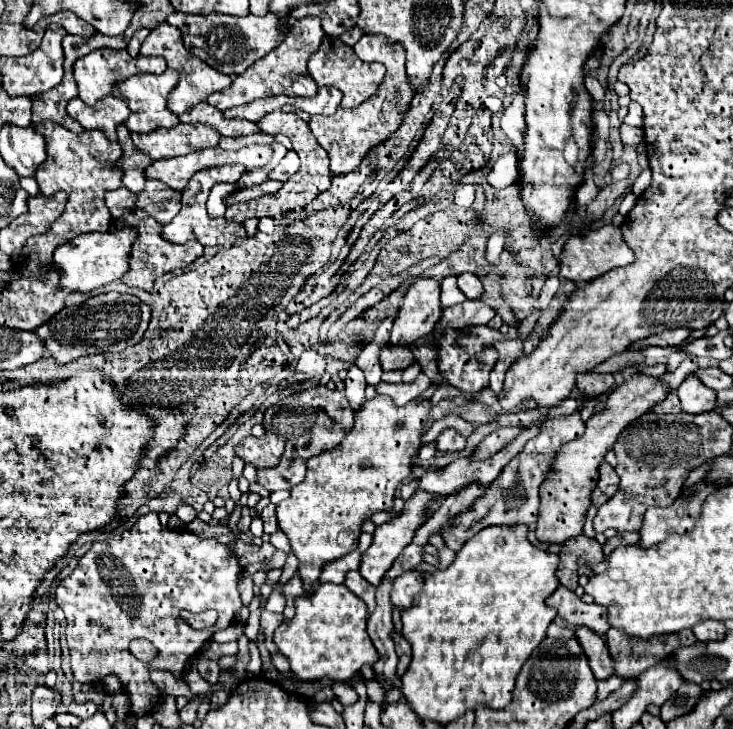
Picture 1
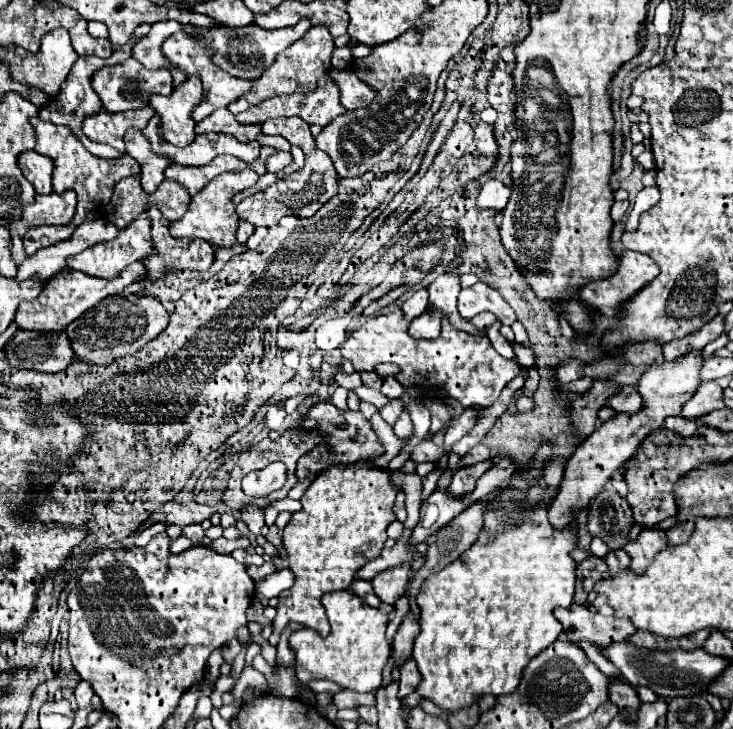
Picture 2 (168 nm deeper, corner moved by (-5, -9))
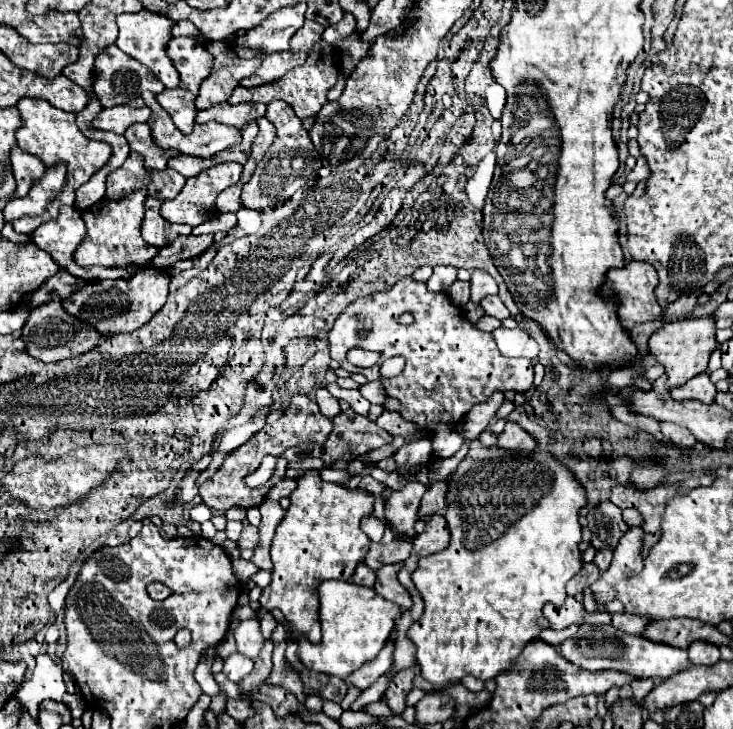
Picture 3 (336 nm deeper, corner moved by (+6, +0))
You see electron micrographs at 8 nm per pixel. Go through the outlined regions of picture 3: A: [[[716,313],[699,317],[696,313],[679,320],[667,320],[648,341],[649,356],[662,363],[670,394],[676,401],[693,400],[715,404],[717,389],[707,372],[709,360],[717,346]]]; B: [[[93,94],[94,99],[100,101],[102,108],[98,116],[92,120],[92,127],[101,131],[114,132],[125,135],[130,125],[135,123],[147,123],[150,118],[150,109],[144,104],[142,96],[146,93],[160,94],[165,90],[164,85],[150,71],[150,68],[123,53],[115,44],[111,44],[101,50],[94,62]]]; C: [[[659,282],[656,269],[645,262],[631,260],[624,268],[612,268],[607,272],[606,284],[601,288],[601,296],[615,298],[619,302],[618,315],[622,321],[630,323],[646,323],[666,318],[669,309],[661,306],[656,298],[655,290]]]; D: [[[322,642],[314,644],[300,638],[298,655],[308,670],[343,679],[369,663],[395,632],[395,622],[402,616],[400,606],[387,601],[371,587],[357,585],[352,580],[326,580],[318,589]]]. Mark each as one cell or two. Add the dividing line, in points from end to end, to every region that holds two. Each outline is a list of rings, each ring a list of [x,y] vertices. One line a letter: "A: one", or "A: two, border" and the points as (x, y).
A: two, border (706, 372), (700, 372), (671, 388)
B: two, border (141, 97), (138, 96), (123, 104), (103, 108)
C: one
D: one

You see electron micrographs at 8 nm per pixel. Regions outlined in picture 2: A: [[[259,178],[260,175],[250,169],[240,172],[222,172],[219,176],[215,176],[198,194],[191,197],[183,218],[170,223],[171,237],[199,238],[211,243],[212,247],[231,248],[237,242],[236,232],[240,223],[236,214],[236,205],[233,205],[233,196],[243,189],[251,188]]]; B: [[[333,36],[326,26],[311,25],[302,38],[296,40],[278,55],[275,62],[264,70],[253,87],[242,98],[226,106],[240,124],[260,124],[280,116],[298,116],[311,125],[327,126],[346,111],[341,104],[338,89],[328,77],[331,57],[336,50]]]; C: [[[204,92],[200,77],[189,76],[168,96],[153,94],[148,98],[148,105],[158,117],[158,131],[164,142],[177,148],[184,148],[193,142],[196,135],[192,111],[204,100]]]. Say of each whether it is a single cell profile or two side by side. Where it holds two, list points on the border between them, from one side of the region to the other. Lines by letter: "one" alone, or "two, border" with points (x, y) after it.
A: one
B: two, border (327, 73), (319, 79), (317, 86), (308, 93), (274, 95), (235, 115)
C: one

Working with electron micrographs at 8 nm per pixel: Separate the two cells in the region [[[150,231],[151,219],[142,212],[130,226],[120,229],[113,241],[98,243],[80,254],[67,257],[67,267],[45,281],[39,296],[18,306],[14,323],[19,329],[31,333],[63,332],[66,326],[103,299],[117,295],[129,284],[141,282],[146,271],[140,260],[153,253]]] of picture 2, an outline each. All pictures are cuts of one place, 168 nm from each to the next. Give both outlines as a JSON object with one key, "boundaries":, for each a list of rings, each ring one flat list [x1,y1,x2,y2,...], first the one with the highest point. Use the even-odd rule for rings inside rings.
{"boundaries":[[[142,212,134,222,131,222,130,226,120,229,119,235,113,241,98,243,96,246,80,252,80,254,67,257,66,266,87,274,87,276,114,281,114,278,118,278,123,270,126,270,134,262,138,262,153,253,150,231,151,219,146,212]],[[134,262,123,273,108,281,93,276,87,276,71,268,63,268,54,278,46,280,37,298,31,301,24,301,18,306,15,314,14,323,19,329,30,331,31,333,58,333,63,332,66,326,74,322,76,318,82,317,86,310,98,305,103,299,111,295,117,295,129,284,141,282,145,276,145,267,138,262]]]}

